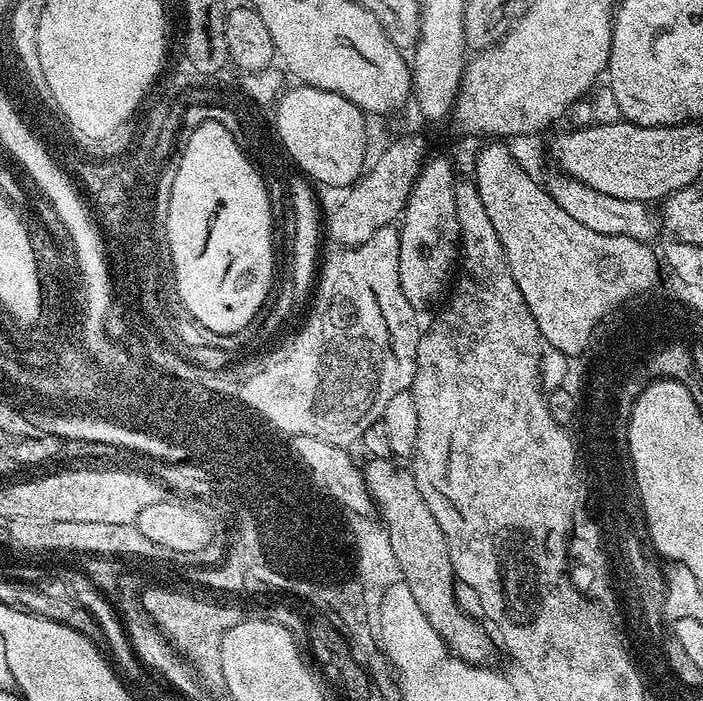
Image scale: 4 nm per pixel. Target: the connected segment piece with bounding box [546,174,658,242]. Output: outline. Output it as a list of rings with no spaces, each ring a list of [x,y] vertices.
[[[555,174],[546,180],[546,187],[550,198],[574,218],[574,222],[582,222],[589,230],[595,230],[598,234],[610,234],[611,236],[625,236],[643,242],[652,242],[658,236],[658,216],[651,212],[649,205],[642,200],[627,200],[626,198],[610,198],[610,194],[602,194],[600,190],[594,190],[592,186],[586,186],[578,182],[572,176]]]

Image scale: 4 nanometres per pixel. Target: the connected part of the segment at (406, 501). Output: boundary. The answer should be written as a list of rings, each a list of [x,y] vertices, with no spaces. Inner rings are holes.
[[[372,458],[367,462],[369,464],[365,463],[362,468],[363,487],[366,489],[367,495],[372,498],[375,511],[378,513],[378,520],[392,531],[392,545],[395,545],[395,557],[399,557],[400,562],[404,565],[404,572],[408,575],[407,581],[411,581],[410,594],[414,594],[414,602],[418,602],[418,610],[422,610],[422,614],[426,616],[428,627],[444,639],[449,653],[455,656],[456,659],[465,660],[468,664],[487,665],[489,663],[488,659],[492,656],[493,637],[490,635],[489,629],[479,619],[468,616],[459,608],[458,602],[455,601],[457,579],[455,572],[452,571],[448,543],[442,534],[442,526],[438,526],[434,514],[430,514],[430,506],[426,506],[411,471],[407,467],[399,468],[396,465],[399,463],[392,458],[386,460]]]

